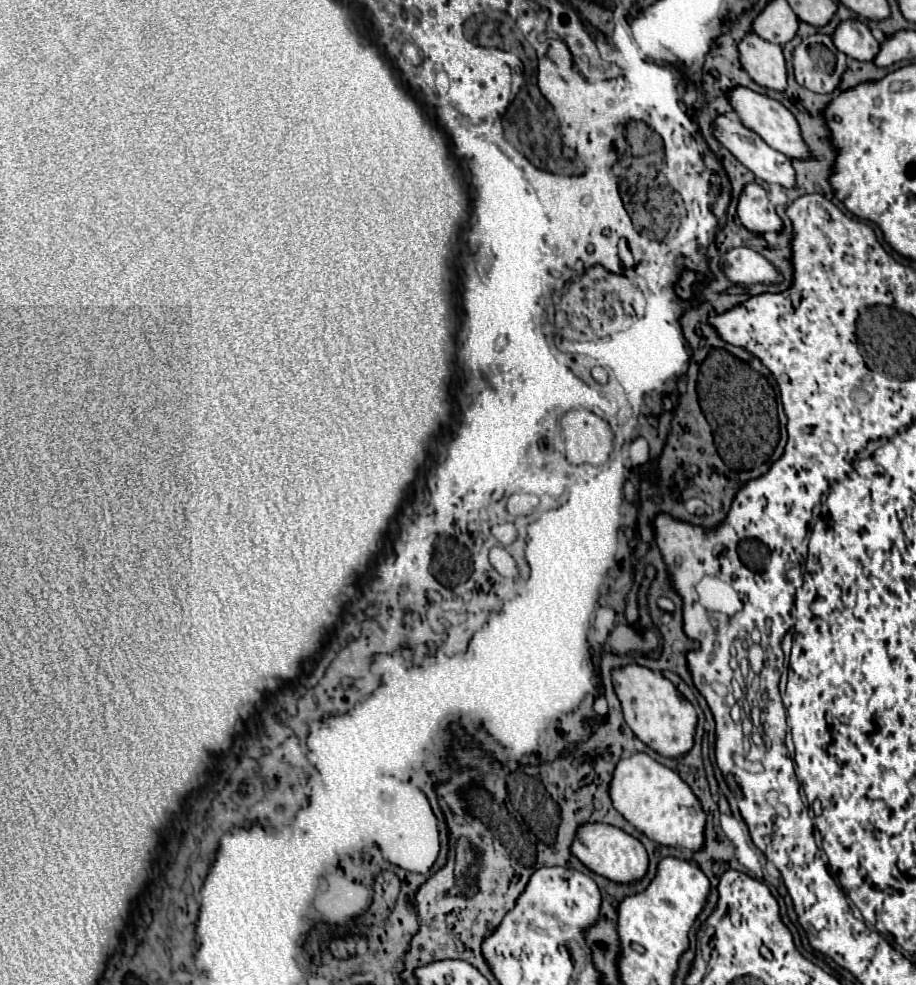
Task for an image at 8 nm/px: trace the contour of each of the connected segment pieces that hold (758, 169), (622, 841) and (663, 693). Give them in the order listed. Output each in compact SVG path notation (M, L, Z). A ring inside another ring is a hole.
M718 115L712 121L712 131L714 131L714 137L718 139L718 143L722 143L758 179L768 181L768 183L776 183L776 185L782 185L782 187L794 187L796 179L794 179L794 169L792 169L790 157L786 157L784 153L780 153L780 151L772 149L770 145L766 145L754 131L746 129L740 121L736 121L736 117L732 117L732 115Z
M584 823L578 827L578 835L570 845L570 853L578 857L590 871L616 883L634 883L648 869L648 855L644 845L622 829L606 823Z
M630 663L612 669L612 685L622 705L622 715L640 741L664 757L680 757L692 747L696 711L684 695L662 675L648 667Z

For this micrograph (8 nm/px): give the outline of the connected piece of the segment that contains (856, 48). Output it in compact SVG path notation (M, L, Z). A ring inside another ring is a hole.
M860 19L840 21L832 39L836 49L858 61L872 61L878 53L878 41Z

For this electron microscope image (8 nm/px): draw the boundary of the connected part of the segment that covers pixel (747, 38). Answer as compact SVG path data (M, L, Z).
M748 31L738 43L738 53L744 71L758 85L776 91L786 89L786 63L780 45L766 43L754 31Z

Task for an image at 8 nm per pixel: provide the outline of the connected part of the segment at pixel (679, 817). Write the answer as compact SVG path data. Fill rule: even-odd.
M634 753L618 761L610 781L610 799L614 809L628 823L660 845L698 851L704 843L706 815L692 789L678 777L678 773L654 761L646 753Z

